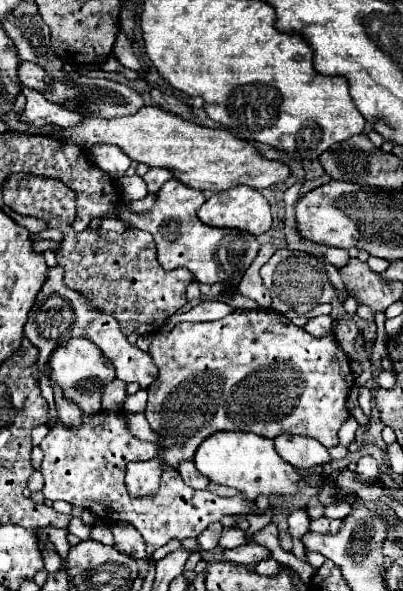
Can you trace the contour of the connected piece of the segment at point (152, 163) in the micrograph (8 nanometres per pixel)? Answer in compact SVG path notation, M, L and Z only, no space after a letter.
M142 107L136 115L120 119L100 119L84 115L78 125L60 129L58 135L82 149L90 149L92 145L116 145L132 161L144 163L148 167L164 167L172 171L174 179L198 191L218 193L236 185L266 189L276 183L284 183L290 177L290 169L284 163L260 157L250 141L236 139L226 129L208 129L194 125L158 107Z

